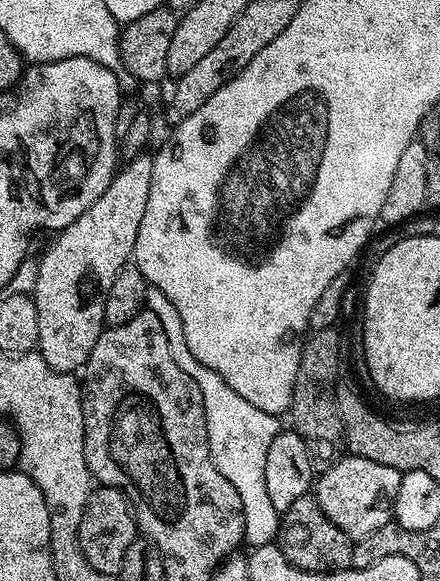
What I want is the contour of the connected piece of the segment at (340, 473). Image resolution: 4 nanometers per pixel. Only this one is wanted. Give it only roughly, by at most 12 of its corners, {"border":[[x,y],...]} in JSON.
{"border":[[348,454],[314,480],[353,542],[393,523],[402,475]]}

